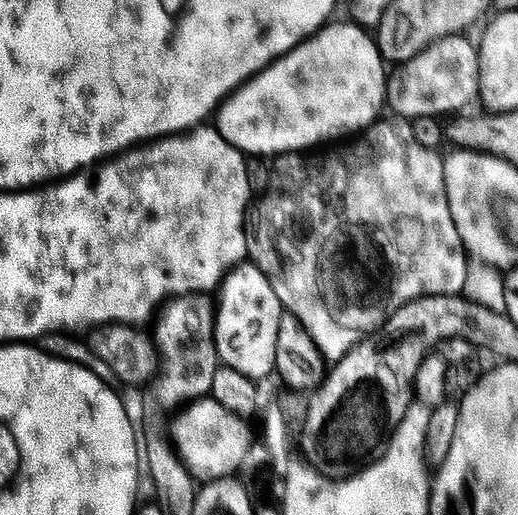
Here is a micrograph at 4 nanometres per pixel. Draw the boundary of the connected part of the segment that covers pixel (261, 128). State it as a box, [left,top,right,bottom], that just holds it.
[214,22,390,158]

